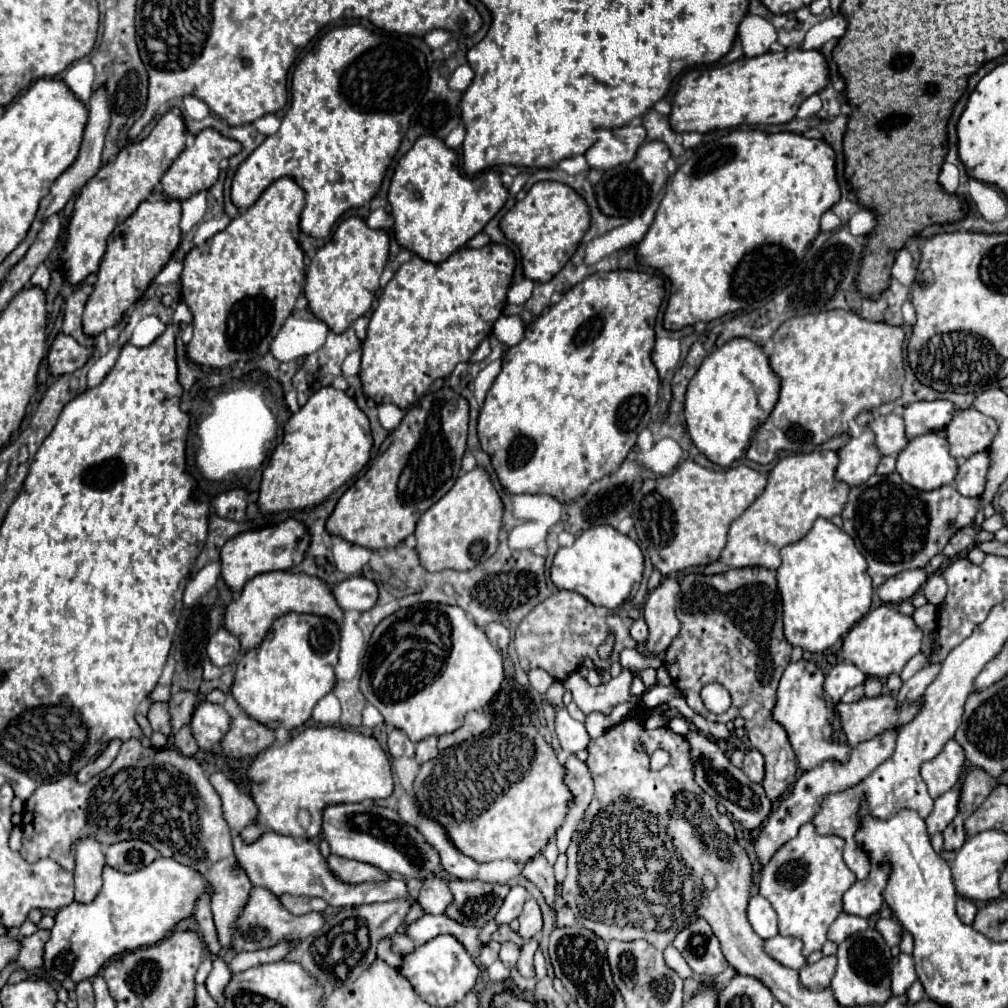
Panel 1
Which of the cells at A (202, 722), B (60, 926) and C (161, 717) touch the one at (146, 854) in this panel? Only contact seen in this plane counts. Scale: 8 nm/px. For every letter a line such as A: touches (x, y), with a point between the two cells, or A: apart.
A: apart
B: touches (131, 871)
C: apart

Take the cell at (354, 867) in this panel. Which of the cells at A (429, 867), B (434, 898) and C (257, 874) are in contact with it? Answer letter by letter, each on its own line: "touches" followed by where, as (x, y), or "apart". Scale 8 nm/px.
A: touches (360, 861)
B: apart
C: touches (351, 883)

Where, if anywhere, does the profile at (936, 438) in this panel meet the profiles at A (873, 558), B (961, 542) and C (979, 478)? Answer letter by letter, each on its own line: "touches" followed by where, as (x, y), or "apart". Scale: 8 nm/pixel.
A: touches (920, 489)
B: apart
C: touches (956, 472)

